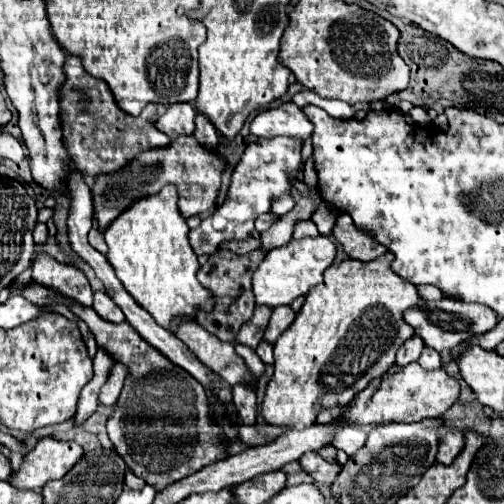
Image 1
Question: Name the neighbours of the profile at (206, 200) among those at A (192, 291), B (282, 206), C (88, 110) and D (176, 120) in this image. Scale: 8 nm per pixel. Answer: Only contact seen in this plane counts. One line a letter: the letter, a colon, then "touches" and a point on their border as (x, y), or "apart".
A: touches (152, 195)
B: apart
C: touches (131, 160)
D: touches (181, 136)

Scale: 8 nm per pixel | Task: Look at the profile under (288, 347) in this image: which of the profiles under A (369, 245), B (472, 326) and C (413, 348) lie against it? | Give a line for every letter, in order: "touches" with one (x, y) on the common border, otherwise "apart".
A: touches (368, 261)
B: touches (405, 320)
C: touches (399, 348)

